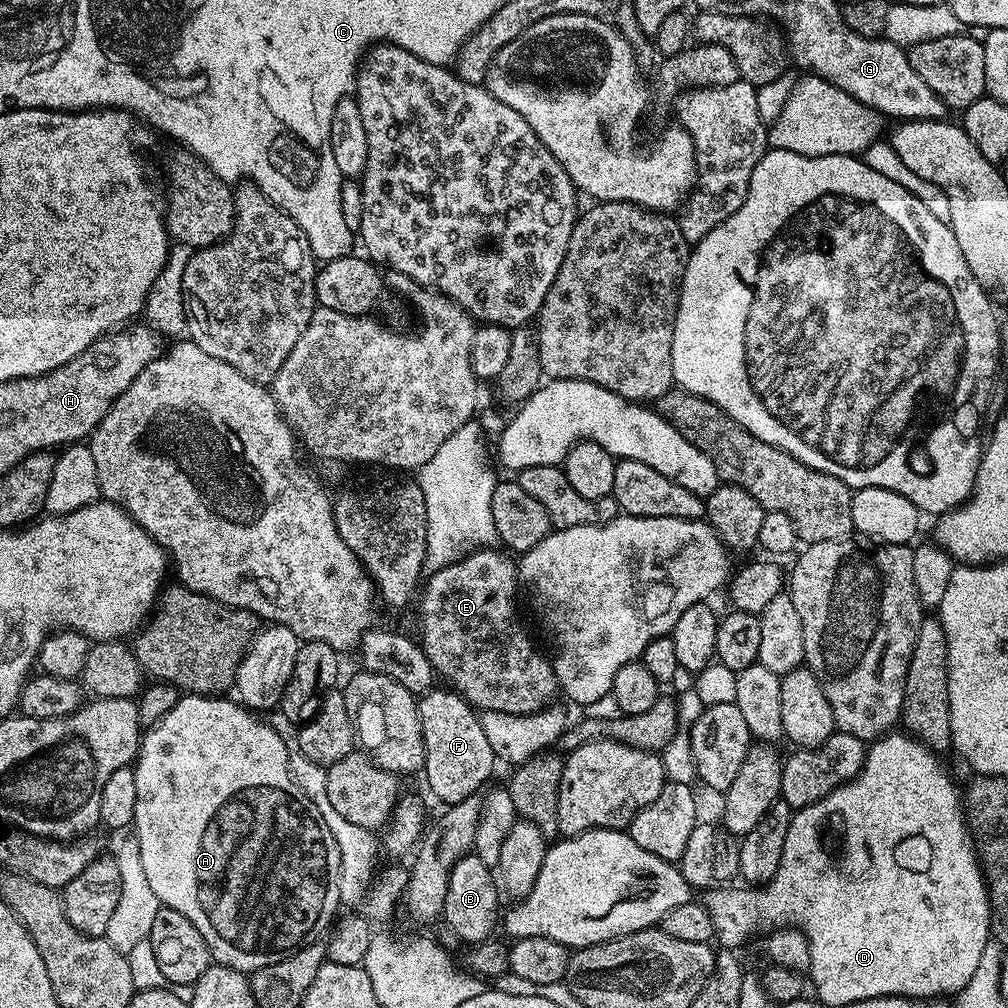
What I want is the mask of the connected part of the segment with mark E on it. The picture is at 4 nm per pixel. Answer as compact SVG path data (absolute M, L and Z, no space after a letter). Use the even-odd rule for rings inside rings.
M492 546L475 549L461 560L447 564L445 568L435 569L427 577L422 595L419 597L421 600L418 643L426 658L430 658L437 673L443 679L445 676L449 680L447 683L473 708L500 711L514 716L530 715L542 711L556 700L556 672L552 669L551 659L536 649L535 642L528 637L528 632L516 613L517 561L507 551L495 552L496 550Z

